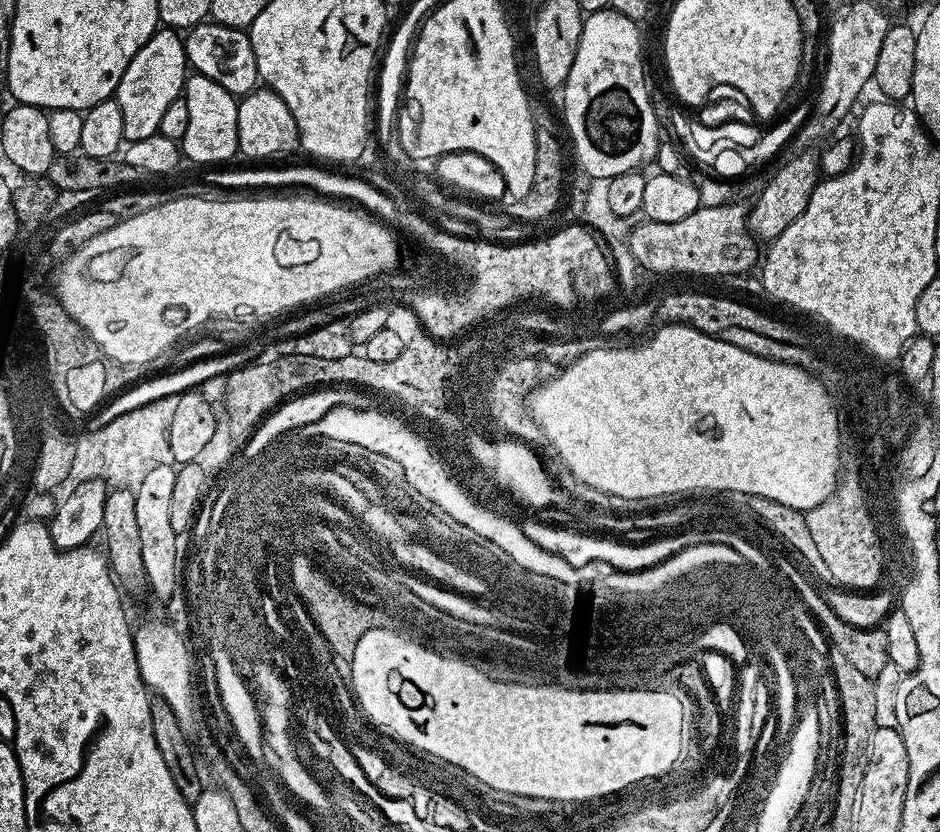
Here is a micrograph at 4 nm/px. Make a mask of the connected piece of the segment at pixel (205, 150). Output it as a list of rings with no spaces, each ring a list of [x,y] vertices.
[[[192,74],[185,79],[182,89],[182,99],[186,106],[188,121],[186,122],[186,134],[182,141],[182,152],[185,157],[188,156],[196,164],[212,164],[208,166],[220,166],[238,152],[238,110],[236,109],[237,97],[231,96],[218,82],[210,82],[210,78],[199,74]]]

